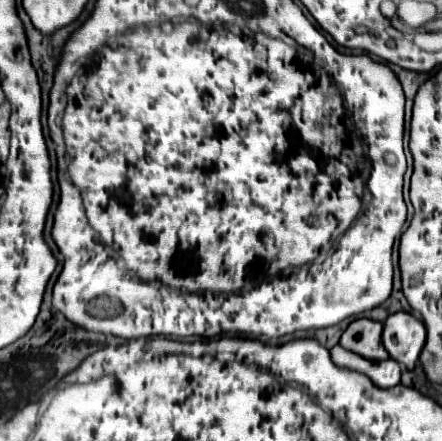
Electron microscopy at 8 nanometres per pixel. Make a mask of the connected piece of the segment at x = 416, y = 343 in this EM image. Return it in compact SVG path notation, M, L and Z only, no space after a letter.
M398 311L384 321L382 343L386 351L394 361L398 361L410 371L416 367L424 341L426 341L426 327L416 315Z

